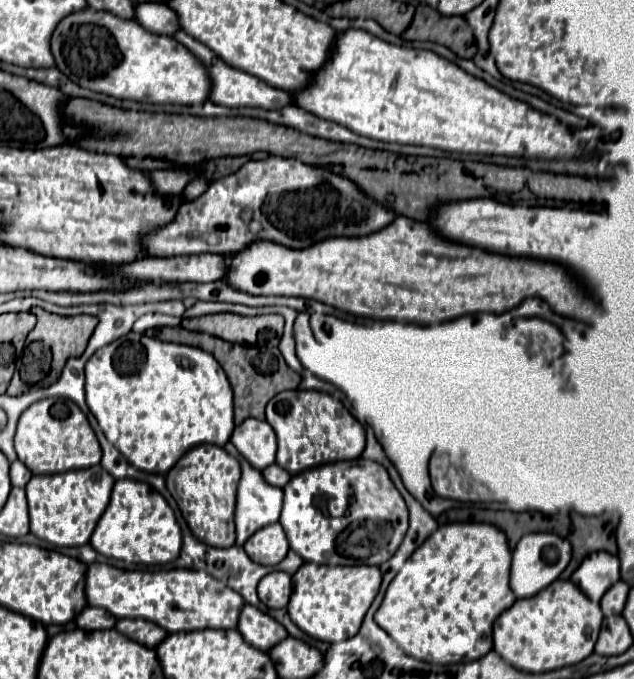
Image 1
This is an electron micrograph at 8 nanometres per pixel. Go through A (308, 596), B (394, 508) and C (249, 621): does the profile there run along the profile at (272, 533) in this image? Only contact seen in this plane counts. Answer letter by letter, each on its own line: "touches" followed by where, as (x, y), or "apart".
A: apart
B: touches (284, 534)
C: apart

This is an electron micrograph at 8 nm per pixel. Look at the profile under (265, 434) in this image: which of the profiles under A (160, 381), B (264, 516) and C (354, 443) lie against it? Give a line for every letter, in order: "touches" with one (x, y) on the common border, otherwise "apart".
A: touches (231, 434)
B: touches (244, 457)
C: touches (275, 437)

